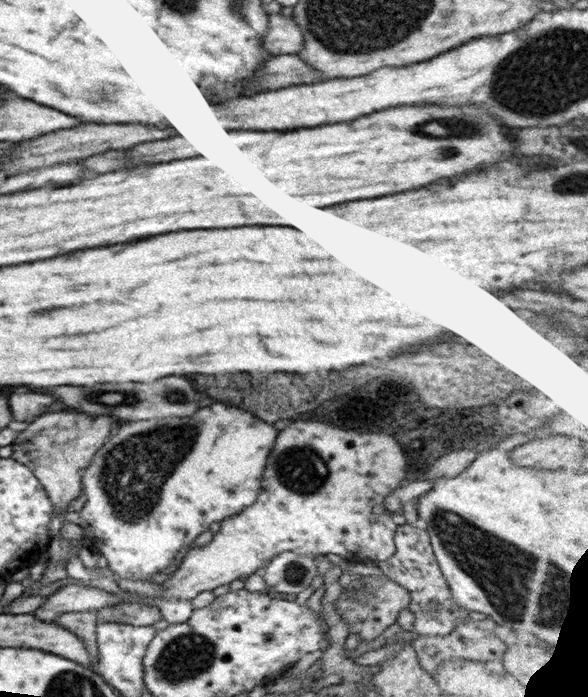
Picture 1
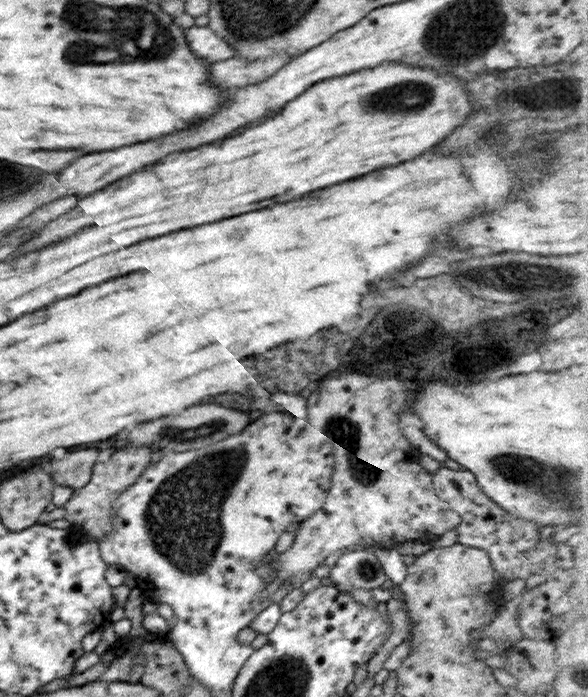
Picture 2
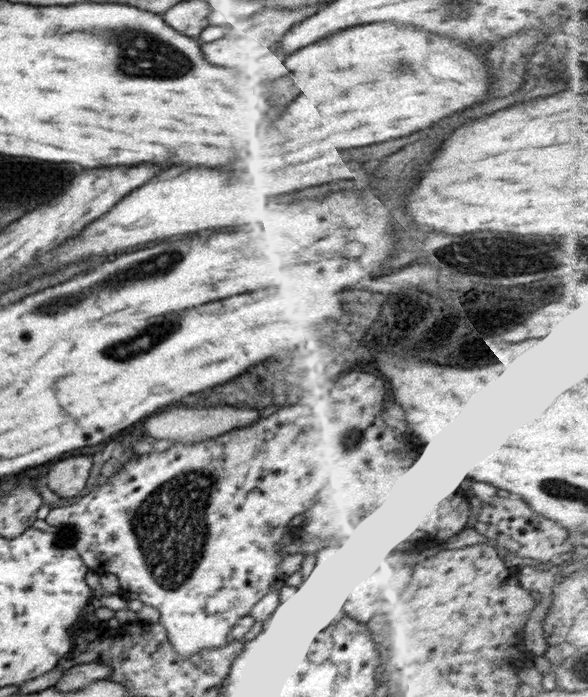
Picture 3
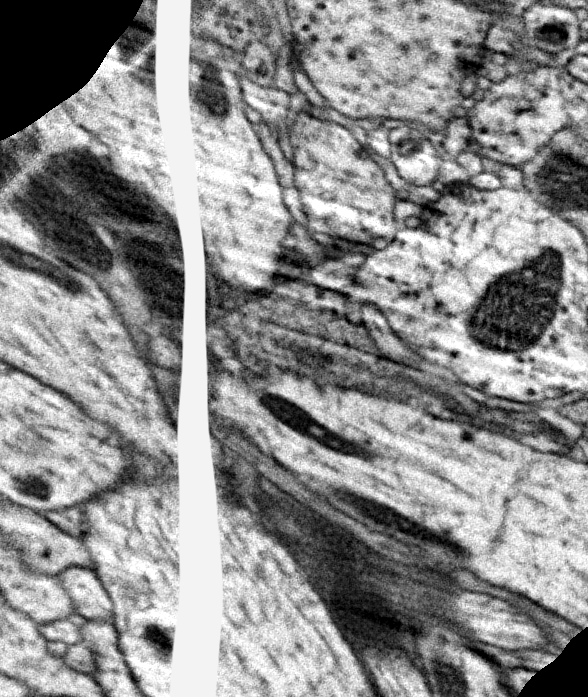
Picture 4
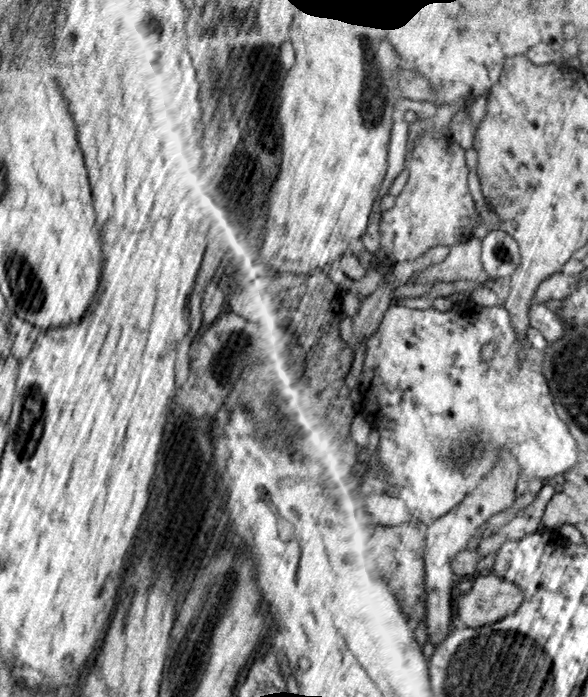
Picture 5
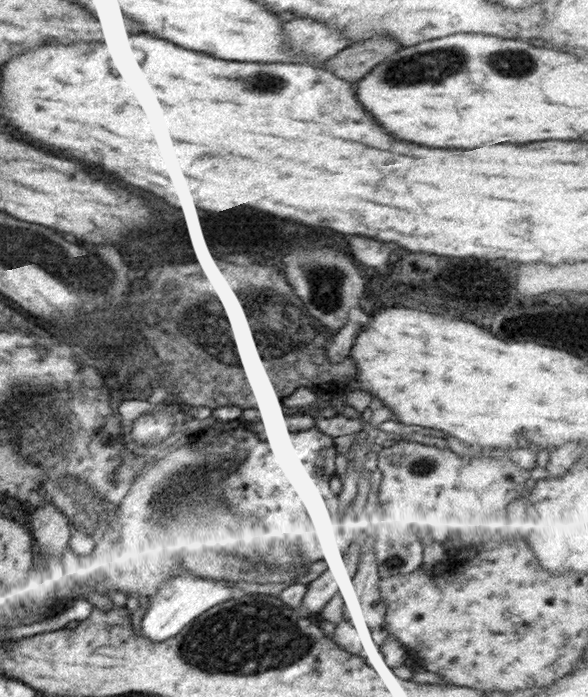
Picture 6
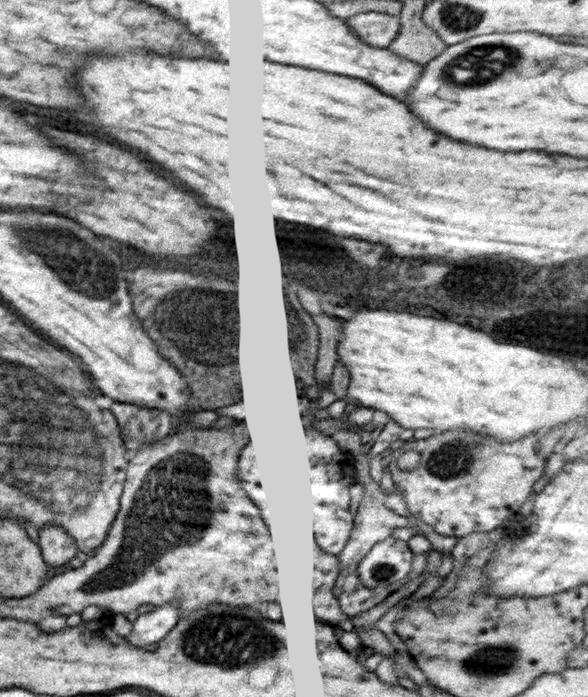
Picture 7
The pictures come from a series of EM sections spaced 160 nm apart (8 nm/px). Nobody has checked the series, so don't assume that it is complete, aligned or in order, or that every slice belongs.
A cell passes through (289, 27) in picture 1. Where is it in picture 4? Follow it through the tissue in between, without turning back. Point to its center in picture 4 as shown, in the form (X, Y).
(91, 600)

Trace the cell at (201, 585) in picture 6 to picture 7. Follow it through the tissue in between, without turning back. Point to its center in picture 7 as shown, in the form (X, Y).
(151, 628)

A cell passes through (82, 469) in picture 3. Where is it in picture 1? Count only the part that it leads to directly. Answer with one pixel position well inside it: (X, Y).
(26, 408)

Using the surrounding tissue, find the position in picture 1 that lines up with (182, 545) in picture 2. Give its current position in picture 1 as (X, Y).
(122, 509)

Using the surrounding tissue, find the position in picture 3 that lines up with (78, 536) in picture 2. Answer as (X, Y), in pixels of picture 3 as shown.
(65, 538)

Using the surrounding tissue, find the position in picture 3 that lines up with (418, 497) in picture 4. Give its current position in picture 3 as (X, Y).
(109, 322)

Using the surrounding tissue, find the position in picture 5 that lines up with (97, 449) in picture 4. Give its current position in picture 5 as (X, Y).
(99, 313)

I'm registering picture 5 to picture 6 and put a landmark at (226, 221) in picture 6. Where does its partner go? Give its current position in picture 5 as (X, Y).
(181, 445)

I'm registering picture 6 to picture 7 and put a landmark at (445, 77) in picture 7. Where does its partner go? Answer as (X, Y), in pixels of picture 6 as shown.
(422, 74)

